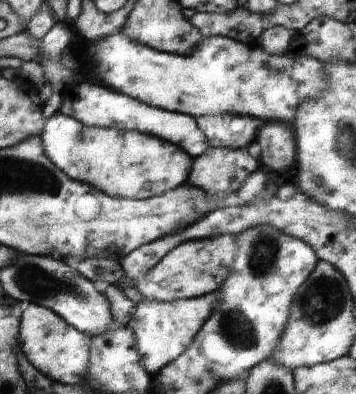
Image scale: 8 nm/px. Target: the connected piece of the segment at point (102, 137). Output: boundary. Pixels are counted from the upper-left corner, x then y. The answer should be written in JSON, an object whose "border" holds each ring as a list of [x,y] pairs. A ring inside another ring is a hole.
{"border":[[[55,113],[42,133],[44,150],[60,170],[75,181],[85,181],[109,197],[149,199],[177,189],[188,180],[195,159],[179,145],[139,131],[83,125],[76,118]]]}

